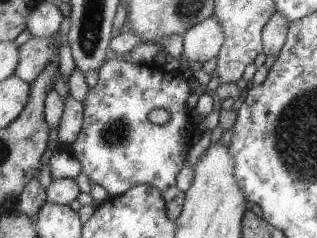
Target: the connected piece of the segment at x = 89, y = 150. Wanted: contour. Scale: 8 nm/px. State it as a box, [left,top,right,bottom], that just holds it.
[57,60,192,221]

